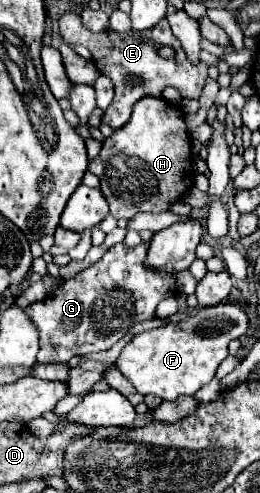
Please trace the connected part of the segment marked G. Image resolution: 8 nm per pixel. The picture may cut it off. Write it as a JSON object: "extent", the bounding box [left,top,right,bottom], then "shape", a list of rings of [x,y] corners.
{"extent":[25,243,177,363],"shape":[[[121,243],[111,247],[97,263],[61,281],[45,301],[25,307],[25,313],[37,325],[39,353],[37,361],[67,363],[75,355],[99,353],[115,345],[135,323],[155,317],[159,301],[177,293],[177,281],[171,273],[161,273],[143,265],[145,247],[125,249]]]}

